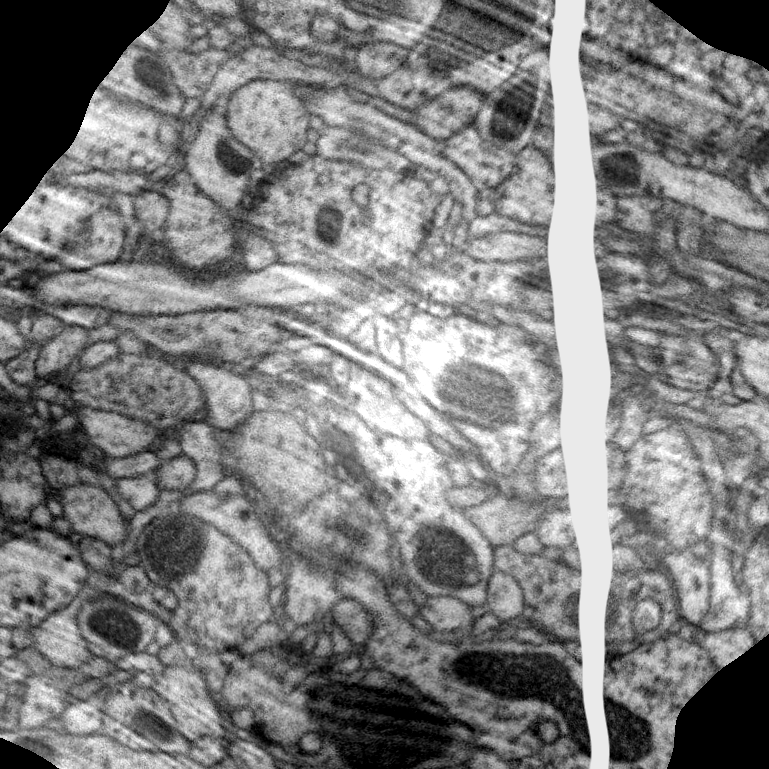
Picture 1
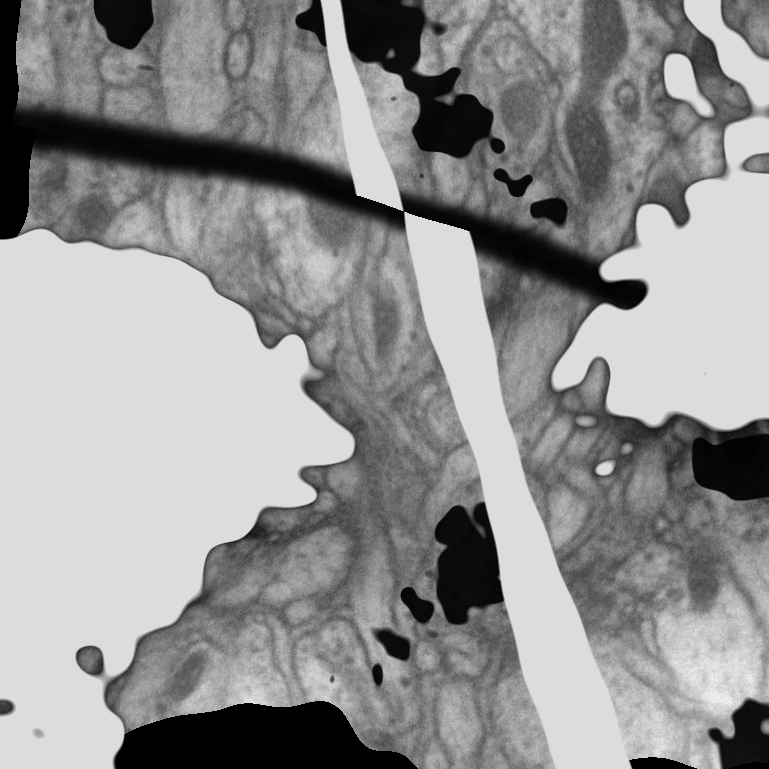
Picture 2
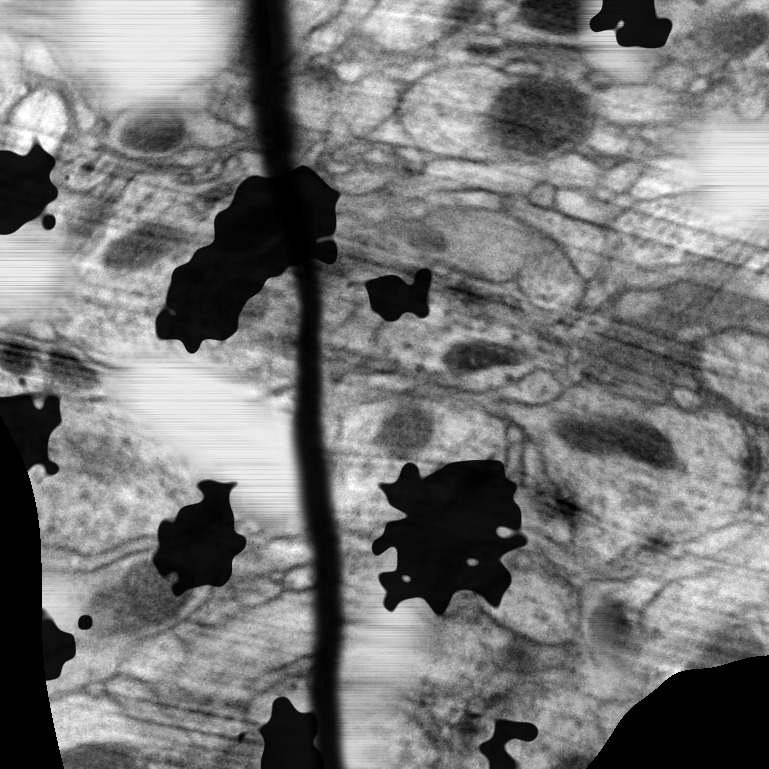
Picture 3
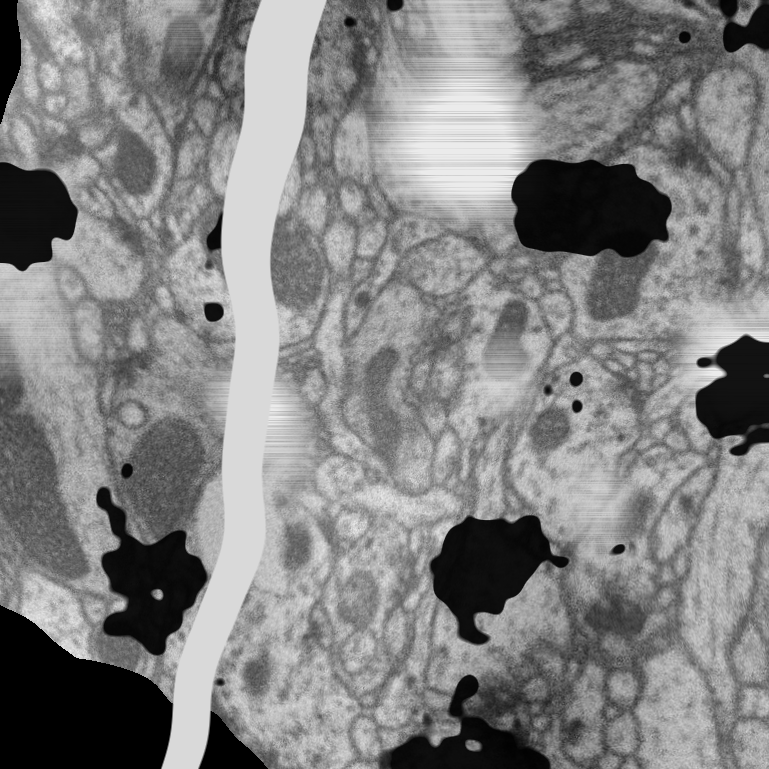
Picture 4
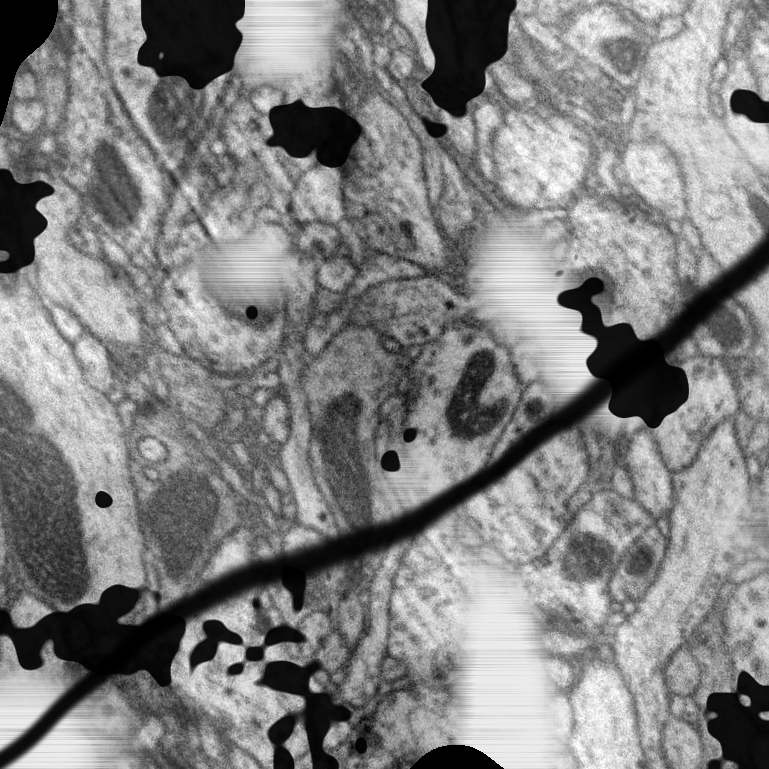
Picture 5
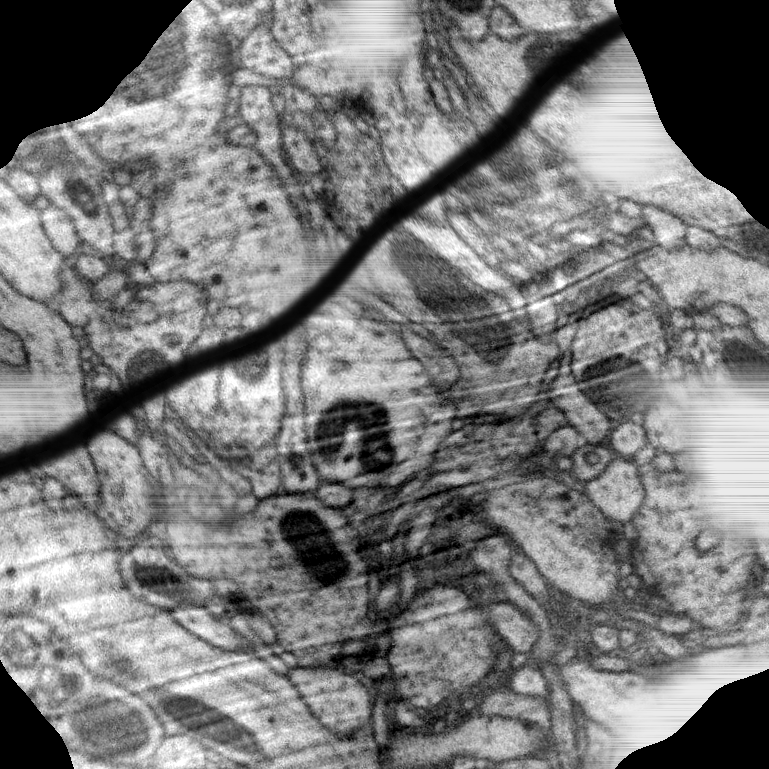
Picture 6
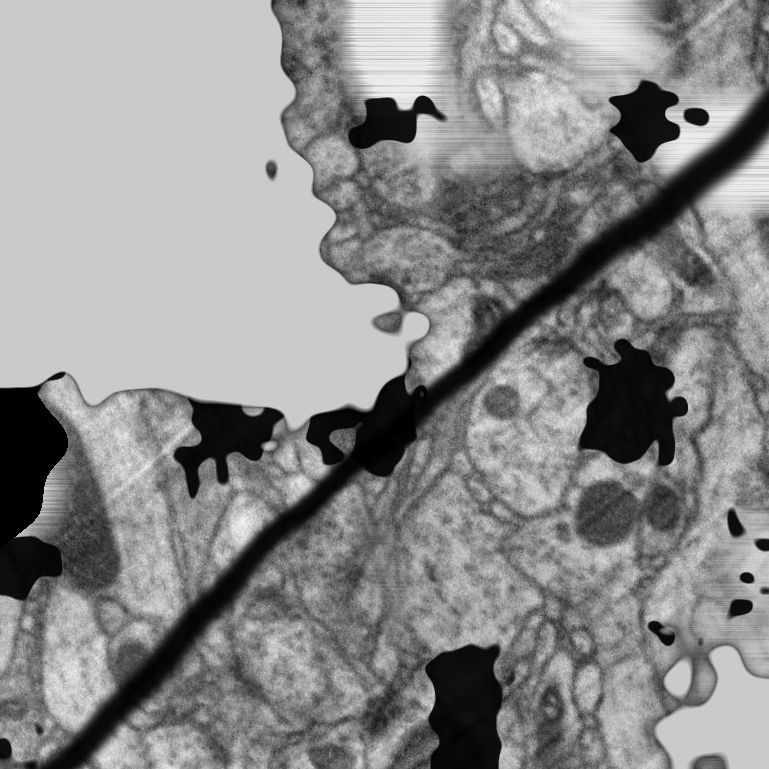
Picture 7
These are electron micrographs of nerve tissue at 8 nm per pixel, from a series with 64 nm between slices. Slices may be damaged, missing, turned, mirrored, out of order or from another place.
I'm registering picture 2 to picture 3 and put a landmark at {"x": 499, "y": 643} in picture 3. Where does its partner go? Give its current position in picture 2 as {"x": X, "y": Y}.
{"x": 111, "y": 197}

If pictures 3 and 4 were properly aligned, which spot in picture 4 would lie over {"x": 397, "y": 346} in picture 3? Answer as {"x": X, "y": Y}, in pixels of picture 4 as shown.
{"x": 471, "y": 415}

